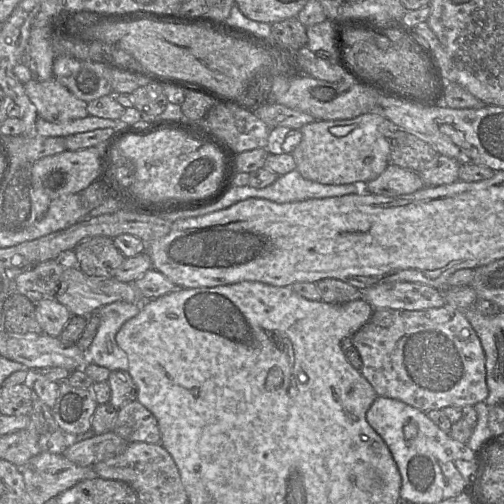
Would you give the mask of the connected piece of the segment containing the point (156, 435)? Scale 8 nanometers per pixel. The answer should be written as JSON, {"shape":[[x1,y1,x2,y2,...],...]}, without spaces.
{"shape":[[139,401,129,402,118,409,112,431,131,442,159,444,161,433,156,417]]}

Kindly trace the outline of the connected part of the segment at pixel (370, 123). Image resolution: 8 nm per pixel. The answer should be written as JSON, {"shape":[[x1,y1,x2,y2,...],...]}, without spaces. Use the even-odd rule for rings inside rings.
{"shape":[[376,113,346,120,316,120,301,127,302,140,291,154,296,169,306,179,330,185,366,184,389,165,387,138,397,129,400,128]]}

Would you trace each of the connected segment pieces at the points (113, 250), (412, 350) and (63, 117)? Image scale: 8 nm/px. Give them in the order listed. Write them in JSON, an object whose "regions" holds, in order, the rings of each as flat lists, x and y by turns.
{"regions":[[[108,236,85,238,75,246,74,252,80,270,94,277,112,277,113,270,126,258]],[[450,306,414,311,397,310,390,308,374,309,374,312,369,321,356,333,354,333,351,338,353,346,358,351,362,360,362,367,360,369,360,372,373,386,378,396,397,399,410,406,418,408,423,412,427,412,430,410,441,410,449,406,459,408,463,408,464,406,468,405,474,406,479,402,485,402,489,394,486,383,485,353,477,333,464,315,463,310]],[[52,78,46,81,31,79,24,84,25,91,35,105,37,115,53,123,63,123,74,119,87,117,87,102,78,99,65,86]]]}

